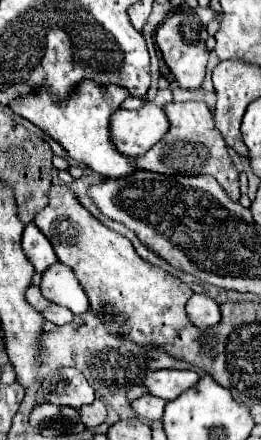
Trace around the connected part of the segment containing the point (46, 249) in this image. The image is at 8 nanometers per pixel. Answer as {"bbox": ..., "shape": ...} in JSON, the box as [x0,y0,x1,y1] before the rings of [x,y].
{"bbox":[22,224,58,274],"shape":[[[28,224],[24,228],[22,250],[28,256],[28,260],[34,264],[38,274],[44,274],[50,266],[54,266],[58,262],[48,238],[44,238],[44,234],[40,234],[40,230],[36,230],[36,226],[32,226],[32,224]]]}

